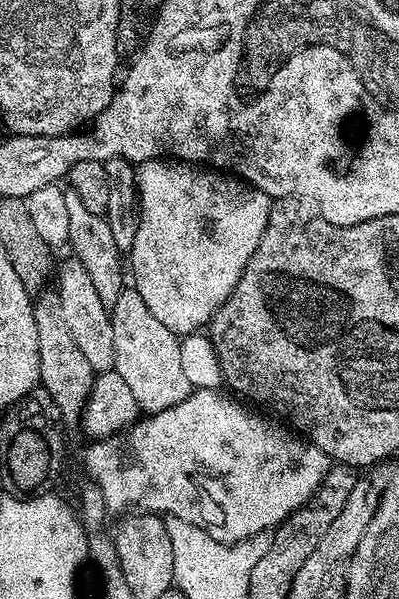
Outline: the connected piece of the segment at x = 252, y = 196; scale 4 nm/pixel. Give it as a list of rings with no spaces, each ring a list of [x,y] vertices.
[[[171,157],[150,159],[138,164],[137,188],[138,223],[136,225],[133,247],[129,252],[129,275],[130,278],[131,275],[135,278],[133,280],[134,289],[141,295],[142,300],[149,307],[149,312],[154,317],[157,317],[157,320],[161,321],[162,325],[165,325],[166,329],[171,330],[175,336],[182,337],[202,332],[210,324],[211,318],[217,313],[217,309],[221,309],[221,305],[225,305],[225,301],[233,293],[241,273],[249,265],[249,257],[253,257],[253,253],[261,241],[261,233],[265,233],[265,225],[269,223],[269,213],[271,212],[271,204],[273,202],[272,196],[265,194],[264,191],[259,191],[249,183],[244,183],[238,177],[232,177],[230,174],[224,173],[222,170],[208,169],[206,166],[186,161],[176,161]]]

